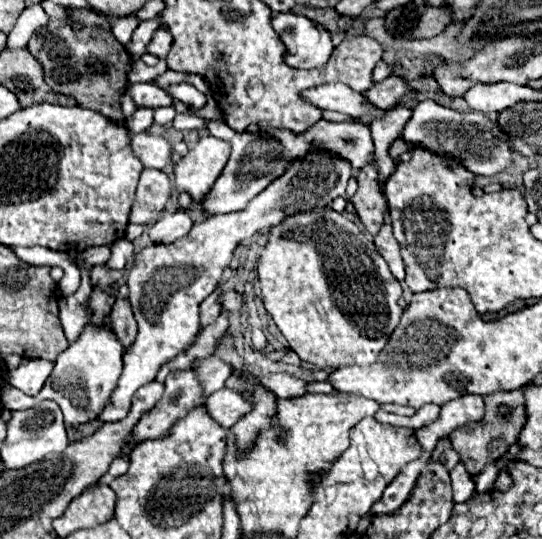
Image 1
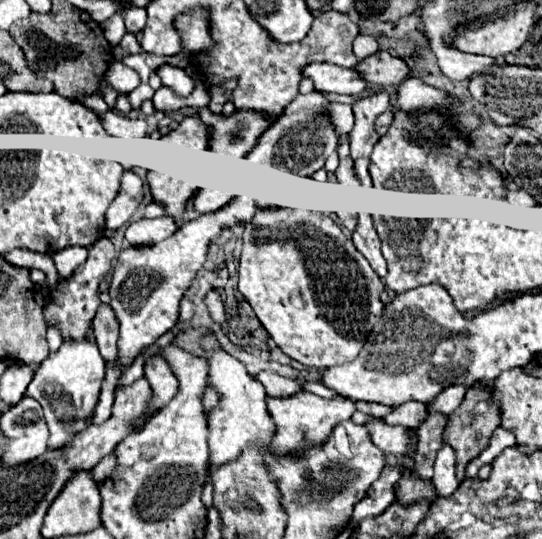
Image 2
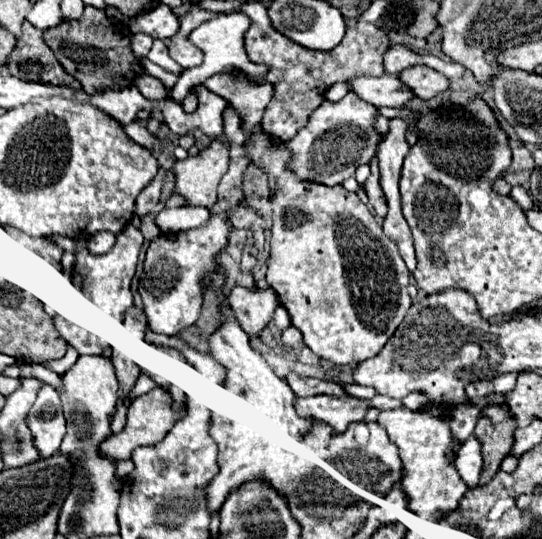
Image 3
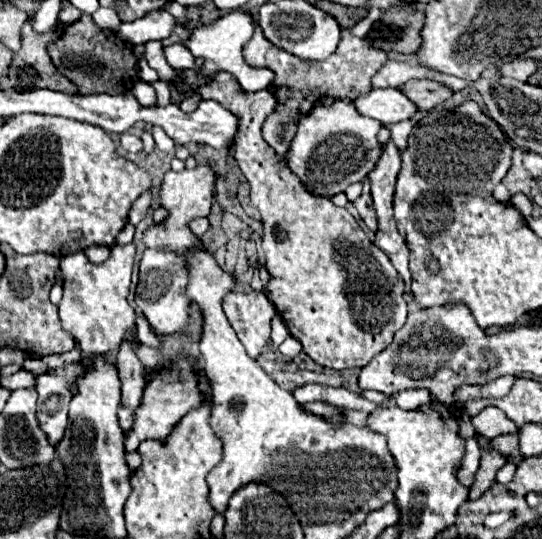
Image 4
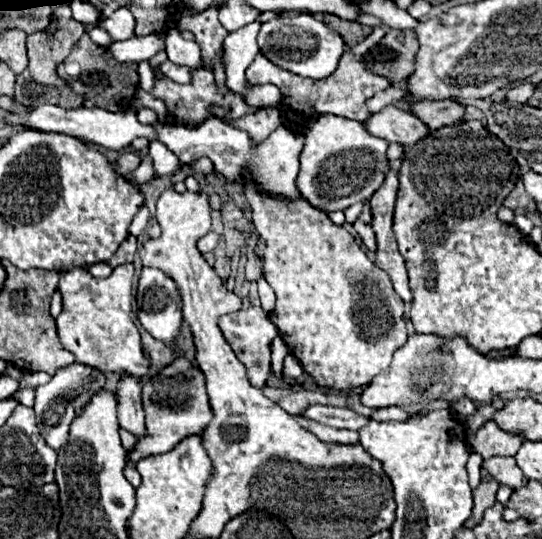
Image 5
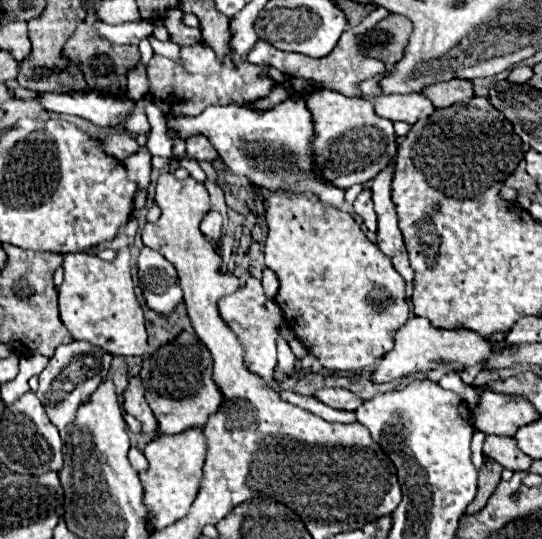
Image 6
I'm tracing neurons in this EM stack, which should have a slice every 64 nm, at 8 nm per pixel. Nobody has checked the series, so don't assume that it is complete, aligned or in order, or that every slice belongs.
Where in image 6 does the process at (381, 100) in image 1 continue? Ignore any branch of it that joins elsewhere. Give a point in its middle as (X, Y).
(456, 91)

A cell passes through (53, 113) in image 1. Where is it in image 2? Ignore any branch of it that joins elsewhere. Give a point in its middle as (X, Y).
(36, 178)

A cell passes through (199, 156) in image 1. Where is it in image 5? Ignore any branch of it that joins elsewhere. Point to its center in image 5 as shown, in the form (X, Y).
(333, 497)

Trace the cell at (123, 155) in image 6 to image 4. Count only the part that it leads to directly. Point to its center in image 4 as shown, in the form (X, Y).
(133, 144)

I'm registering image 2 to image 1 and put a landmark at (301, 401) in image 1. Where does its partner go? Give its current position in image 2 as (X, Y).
(283, 398)

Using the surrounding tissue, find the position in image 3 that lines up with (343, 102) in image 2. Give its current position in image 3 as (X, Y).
(373, 112)

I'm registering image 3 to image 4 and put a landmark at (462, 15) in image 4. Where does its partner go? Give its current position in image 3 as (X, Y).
(470, 2)

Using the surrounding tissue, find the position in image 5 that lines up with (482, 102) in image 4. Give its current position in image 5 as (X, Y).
(483, 123)

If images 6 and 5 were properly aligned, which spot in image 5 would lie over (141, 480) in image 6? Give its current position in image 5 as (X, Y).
(138, 497)

